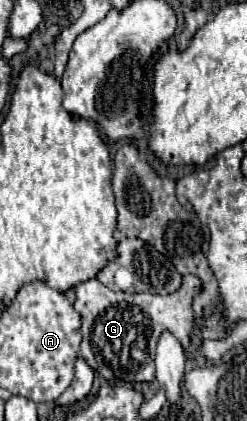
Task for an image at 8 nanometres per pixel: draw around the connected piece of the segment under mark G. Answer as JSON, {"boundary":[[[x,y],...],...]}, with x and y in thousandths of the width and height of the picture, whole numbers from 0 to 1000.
{"boundary":[[[745,653],[737,682],[688,701],[623,696],[502,696],[445,691],[397,663],[308,677],[300,734],[332,753],[332,815],[324,848],[429,905],[510,905],[510,910],[607,910],[623,891],[623,843],[632,815],[664,786],[704,791],[737,815],[753,853],[777,857],[777,791],[794,781],[794,748],[777,715],[818,686],[818,667],[794,653]]]}

